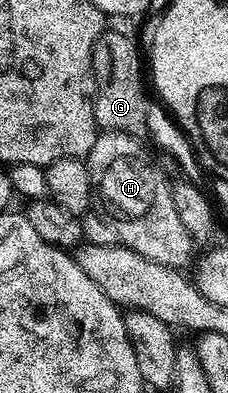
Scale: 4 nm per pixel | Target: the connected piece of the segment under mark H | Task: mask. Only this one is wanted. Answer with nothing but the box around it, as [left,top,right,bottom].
[85,131,193,269]

